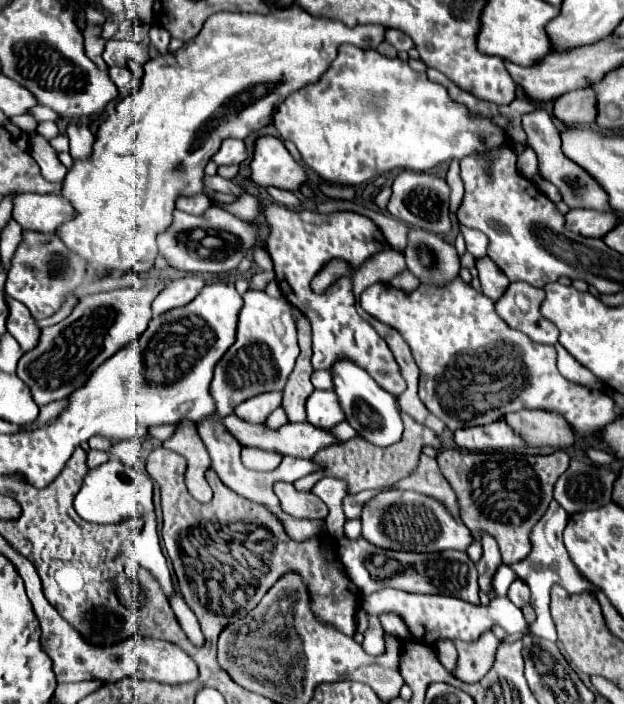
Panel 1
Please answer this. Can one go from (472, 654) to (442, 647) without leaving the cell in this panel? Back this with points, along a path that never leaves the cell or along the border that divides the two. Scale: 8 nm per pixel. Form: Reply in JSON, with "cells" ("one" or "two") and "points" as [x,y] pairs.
{"cells":"two","points":[[454,642],[454,645],[458,650],[459,659],[457,671],[454,674]]}

